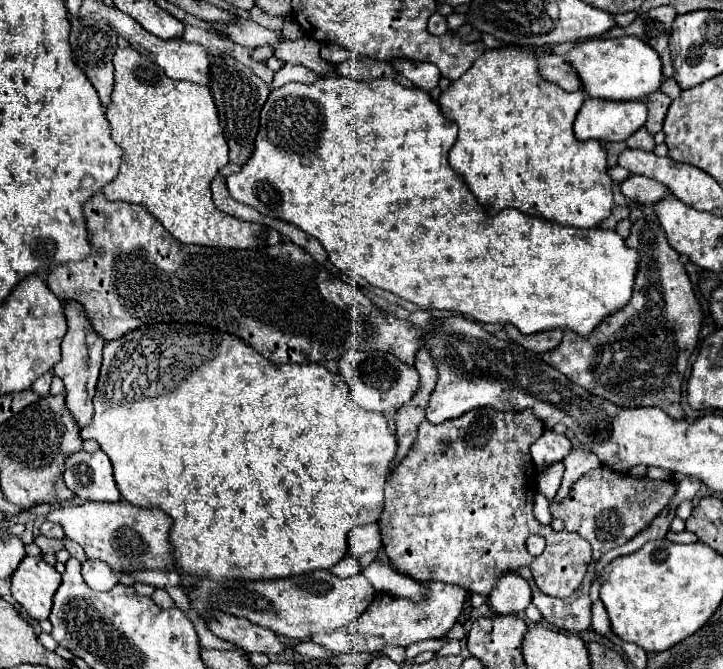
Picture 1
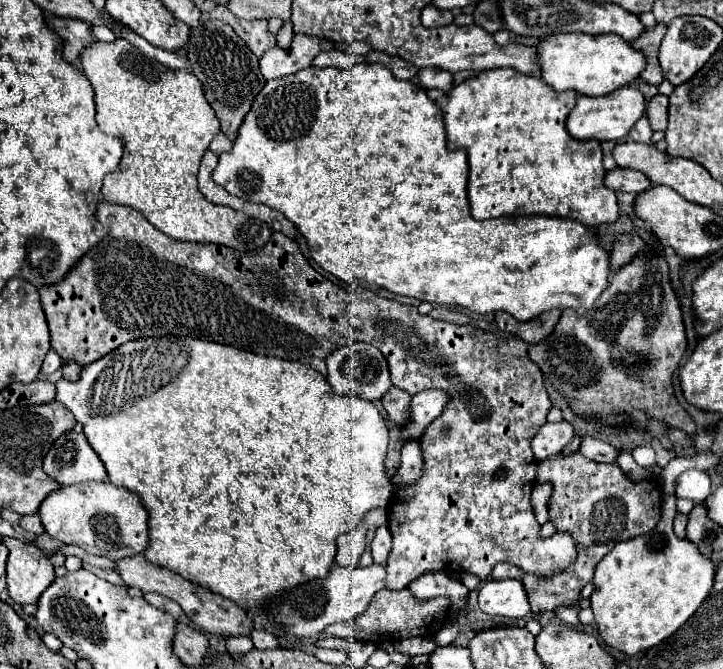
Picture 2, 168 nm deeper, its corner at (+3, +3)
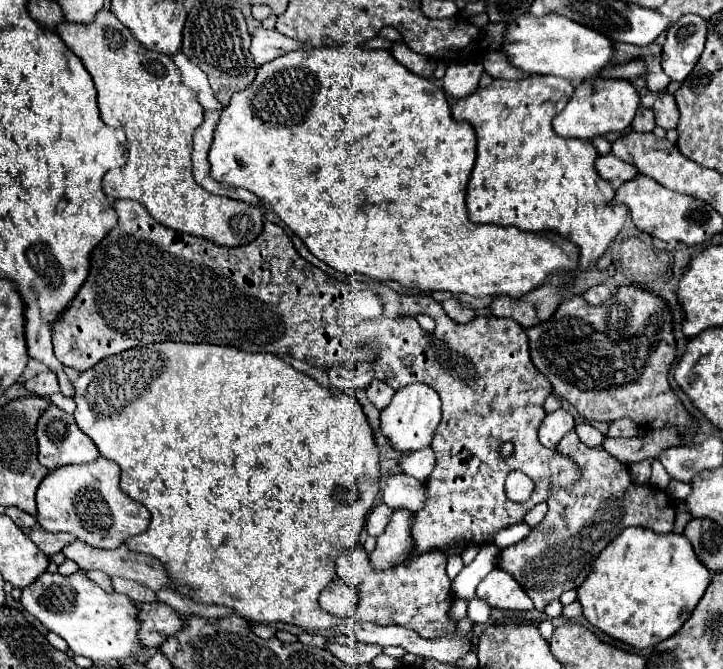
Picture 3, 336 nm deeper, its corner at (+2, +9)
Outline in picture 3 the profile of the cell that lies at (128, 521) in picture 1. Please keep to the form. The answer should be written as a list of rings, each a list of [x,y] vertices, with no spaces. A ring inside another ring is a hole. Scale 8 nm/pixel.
[[[104,457],[88,465],[68,465],[50,471],[36,491],[38,523],[50,533],[70,533],[98,549],[116,549],[124,539],[150,525],[150,513],[120,489],[120,467]]]

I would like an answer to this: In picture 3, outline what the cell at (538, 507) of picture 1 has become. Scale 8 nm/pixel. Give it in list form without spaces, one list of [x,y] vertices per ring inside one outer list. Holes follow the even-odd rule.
[[[538,503],[538,505],[526,515],[526,523],[528,523],[530,527],[536,527],[536,525],[544,519],[544,515],[546,515],[546,503]]]

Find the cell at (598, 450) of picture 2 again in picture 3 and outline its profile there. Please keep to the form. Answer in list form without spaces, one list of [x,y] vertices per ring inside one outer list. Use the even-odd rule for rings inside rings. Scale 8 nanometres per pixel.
[[[664,429],[656,433],[648,433],[644,437],[632,437],[632,439],[614,439],[606,437],[602,447],[622,463],[630,465],[642,459],[656,459],[660,451],[672,445],[680,445],[682,435],[676,429]]]

